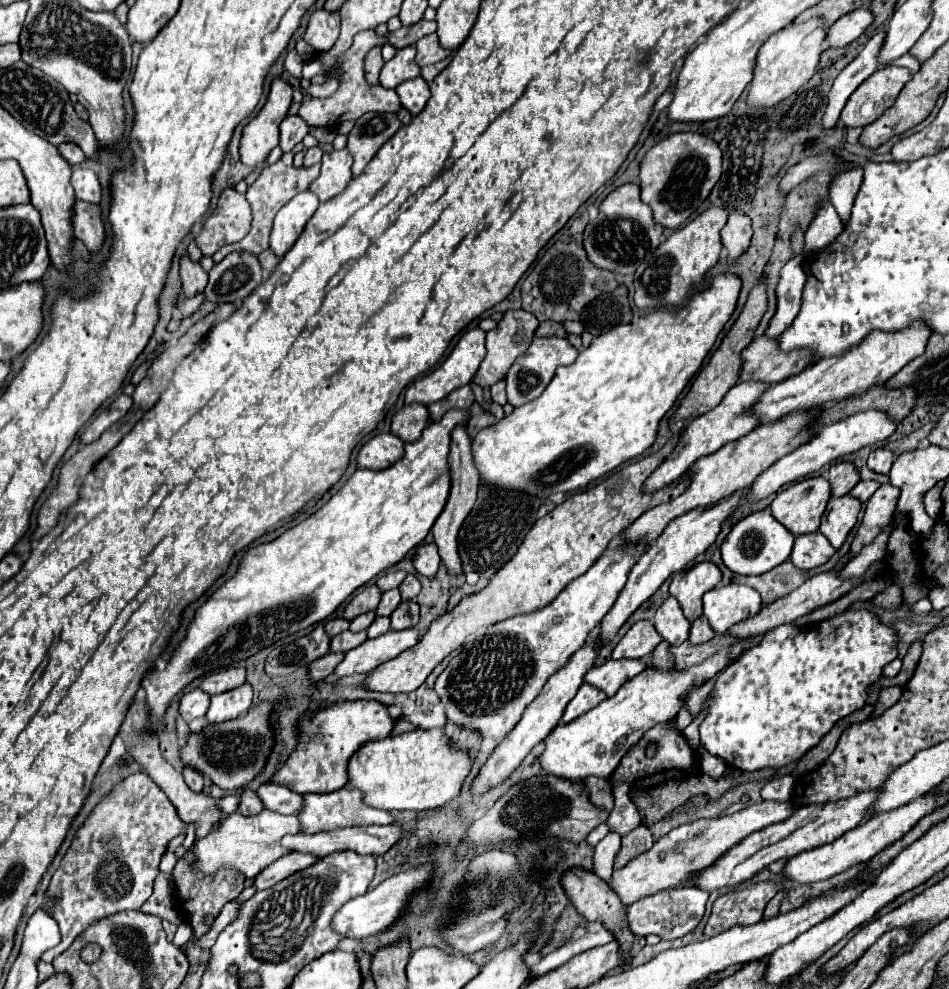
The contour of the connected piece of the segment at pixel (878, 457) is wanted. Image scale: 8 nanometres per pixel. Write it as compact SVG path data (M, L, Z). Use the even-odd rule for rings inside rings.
M877 448L869 454L869 462L867 466L873 470L873 472L879 472L879 474L887 474L891 470L891 464L895 460L895 454L887 448Z

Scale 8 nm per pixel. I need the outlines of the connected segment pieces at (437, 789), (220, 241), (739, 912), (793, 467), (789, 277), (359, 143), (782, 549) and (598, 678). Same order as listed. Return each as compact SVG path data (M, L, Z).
M445 726L429 728L429 730L409 730L397 736L389 736L381 742L369 742L359 752L355 752L349 760L349 784L347 788L359 788L365 794L365 804L381 810L433 810L449 800L457 798L465 778L469 776L473 766L473 756L467 750L459 750L447 736Z
M225 188L219 196L217 208L203 222L203 228L195 238L197 246L203 254L213 256L221 246L245 238L249 224L251 208L245 194L239 194L235 188Z
M757 882L717 898L703 934L707 938L725 932L735 924L753 924L763 918L767 902L777 894L775 882Z
M875 410L857 412L857 414L853 414L853 416L845 418L845 420L827 424L825 428L821 428L821 432L811 442L807 442L807 444L799 446L797 450L785 454L771 468L767 468L755 480L755 484L749 488L747 500L761 500L761 498L777 492L785 484L791 484L797 478L803 478L803 476L809 476L809 474L817 472L819 468L823 468L825 464L829 464L829 462L833 462L837 458L843 458L843 456L847 456L851 452L857 452L863 446L869 446L869 444L875 444L875 442L883 442L895 432L895 428L897 428L897 422L887 412L875 412Z
M795 256L789 260L781 270L781 280L777 284L777 314L773 316L767 336L781 336L785 332L795 316L801 310L801 294L805 286L805 272L803 272L803 258Z
M367 112L357 122L355 128L349 132L347 150L355 158L353 162L353 176L359 176L377 150L401 128L401 122L395 114L377 114Z
M765 508L761 512L753 512L749 516L745 516L731 528L731 532L727 534L727 538L721 544L721 556L723 556L725 566L731 572L743 574L743 576L753 576L753 574L759 576L759 574L765 574L771 568L775 568L777 564L785 562L791 556L793 540L795 540L795 536L771 516L769 508Z
M631 658L609 660L603 666L593 666L587 672L585 682L601 688L607 696L613 696L627 680L641 674L645 668L647 668L647 664L643 660L631 660Z

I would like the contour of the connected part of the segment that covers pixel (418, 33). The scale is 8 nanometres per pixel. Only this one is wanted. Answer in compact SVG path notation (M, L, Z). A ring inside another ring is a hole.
M421 20L413 26L407 26L407 28L399 28L391 34L387 34L387 44L391 44L393 48L405 48L405 46L411 46L415 44L417 40L421 40L425 34L431 34L437 30L437 24L435 22L429 22L429 20Z

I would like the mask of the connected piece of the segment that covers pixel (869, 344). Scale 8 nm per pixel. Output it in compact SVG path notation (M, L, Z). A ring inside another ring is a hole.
M913 320L907 328L897 332L871 332L861 340L861 344L849 348L841 356L823 358L807 366L803 372L773 384L759 400L757 406L753 406L753 414L761 422L779 420L781 416L795 412L795 410L809 410L817 406L825 406L835 400L845 400L849 396L857 396L865 390L869 390L873 384L885 384L891 376L895 376L907 362L921 356L925 352L927 340L931 336L929 324L923 324L923 320Z

